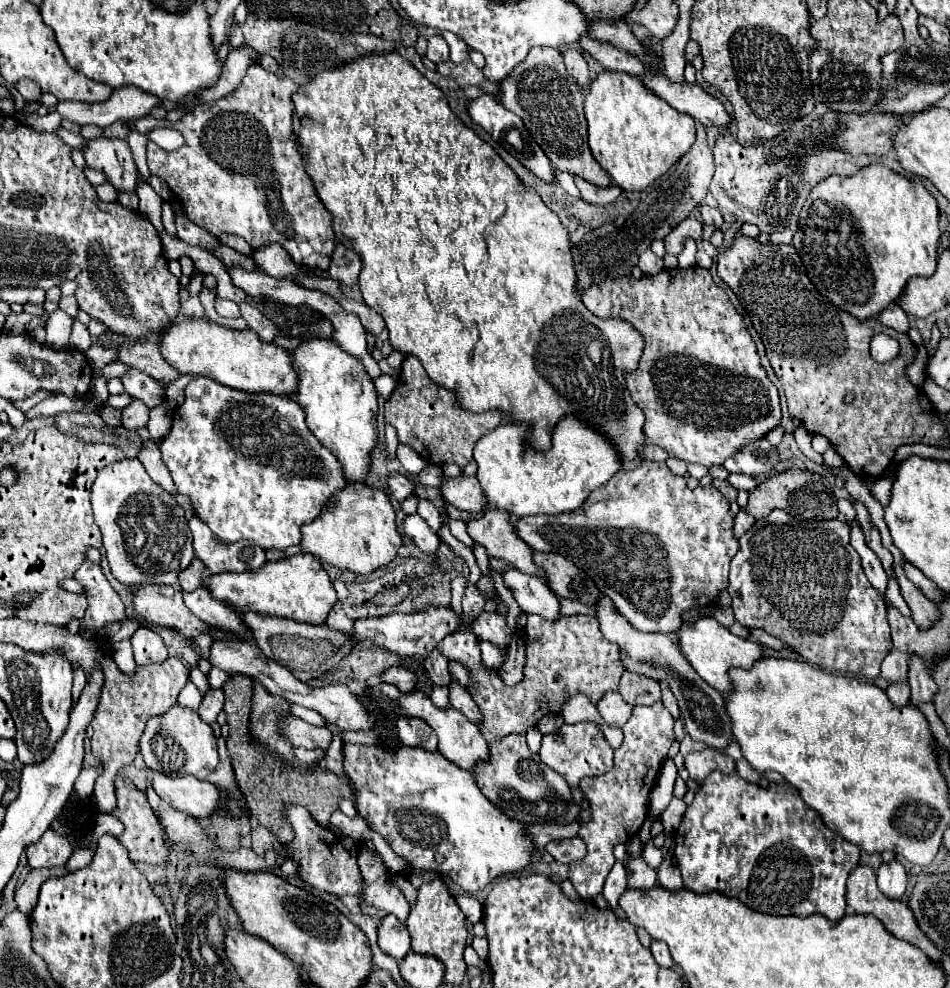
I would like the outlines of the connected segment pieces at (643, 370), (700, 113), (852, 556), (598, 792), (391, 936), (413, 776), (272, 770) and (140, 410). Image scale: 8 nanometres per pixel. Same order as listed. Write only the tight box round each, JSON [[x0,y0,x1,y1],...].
[[581,267,781,467],[643,73,729,127],[729,509,891,679],[573,705,675,901],[377,915,411,961],[343,745,533,893],[223,675,353,845],[121,399,149,429]]

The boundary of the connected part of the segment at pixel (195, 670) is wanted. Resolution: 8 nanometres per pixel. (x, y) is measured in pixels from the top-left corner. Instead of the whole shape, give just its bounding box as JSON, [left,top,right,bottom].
[191,667,209,693]

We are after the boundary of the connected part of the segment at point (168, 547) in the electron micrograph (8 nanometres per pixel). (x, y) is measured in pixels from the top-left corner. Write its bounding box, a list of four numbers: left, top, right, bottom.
[91,459,193,587]

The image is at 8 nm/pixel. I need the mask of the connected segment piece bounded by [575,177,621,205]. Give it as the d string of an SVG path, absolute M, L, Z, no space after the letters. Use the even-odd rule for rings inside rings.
M575 177L575 185L577 185L579 193L581 193L581 199L587 201L587 203L591 203L591 205L609 205L609 203L613 203L613 201L619 197L619 193L621 193L621 189L615 187L615 185L611 185L611 187L607 187L607 189L599 189L599 187L587 183L587 181L581 179L581 177Z

